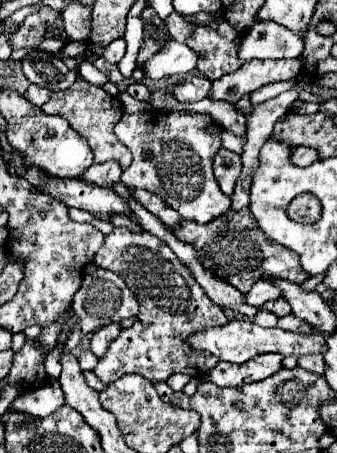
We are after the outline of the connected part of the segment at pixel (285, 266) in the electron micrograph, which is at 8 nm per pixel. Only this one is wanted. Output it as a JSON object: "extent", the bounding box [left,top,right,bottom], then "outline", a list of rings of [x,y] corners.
{"extent":[170,207,308,293],"outline":[[[248,207],[240,211],[228,211],[222,215],[222,219],[214,219],[214,223],[198,225],[192,219],[182,219],[182,223],[176,229],[170,229],[180,241],[190,243],[200,253],[200,263],[212,271],[218,279],[234,285],[238,291],[246,293],[250,287],[266,277],[272,279],[286,279],[290,283],[304,283],[308,279],[306,271],[302,271],[302,265],[298,263],[298,255],[290,251],[288,247],[282,247],[280,243],[274,243],[266,235],[262,235],[260,229],[248,229],[248,225],[258,225],[252,211]]]}

